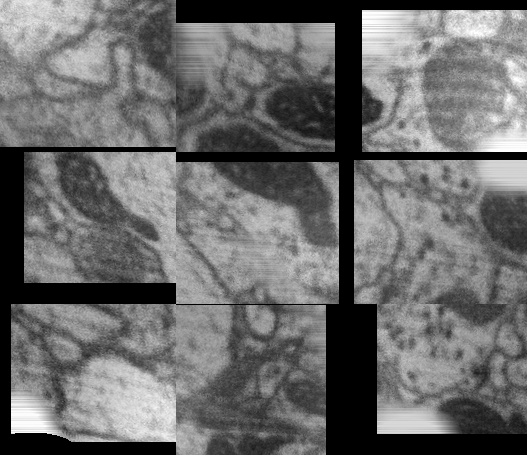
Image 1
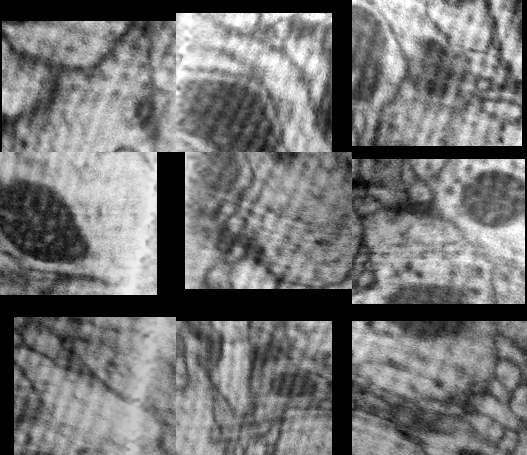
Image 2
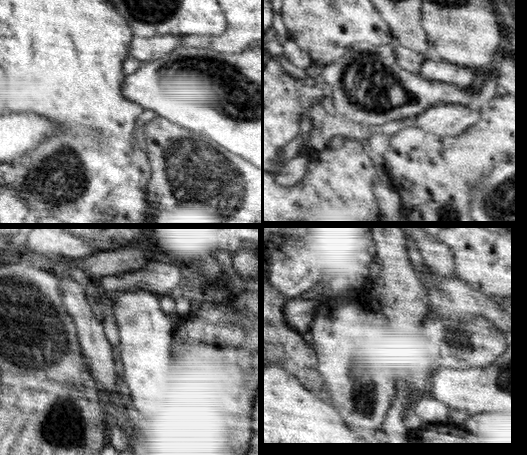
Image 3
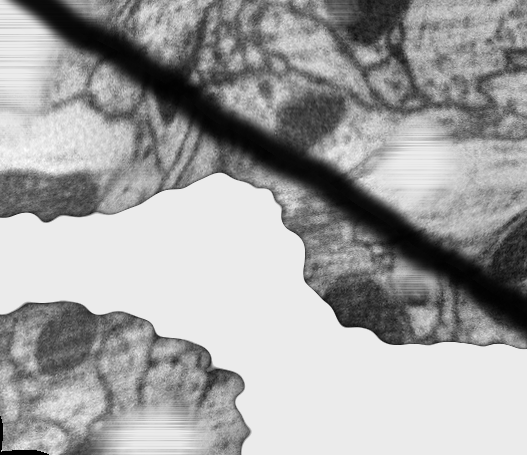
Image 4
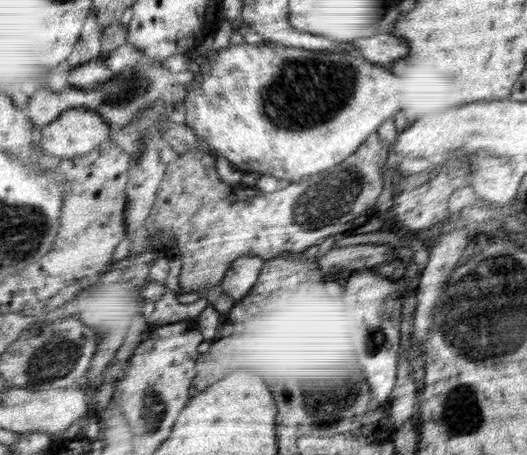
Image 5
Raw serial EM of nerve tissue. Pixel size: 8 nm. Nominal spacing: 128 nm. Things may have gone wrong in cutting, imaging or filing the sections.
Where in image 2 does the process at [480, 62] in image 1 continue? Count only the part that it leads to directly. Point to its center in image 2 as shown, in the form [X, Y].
[422, 116]

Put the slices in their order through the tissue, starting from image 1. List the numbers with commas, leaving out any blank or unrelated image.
1, 2, 3, 5, 4

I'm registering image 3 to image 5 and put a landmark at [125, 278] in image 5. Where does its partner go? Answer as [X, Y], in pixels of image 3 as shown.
[396, 255]

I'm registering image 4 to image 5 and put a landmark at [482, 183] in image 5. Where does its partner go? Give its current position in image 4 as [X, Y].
[466, 233]

